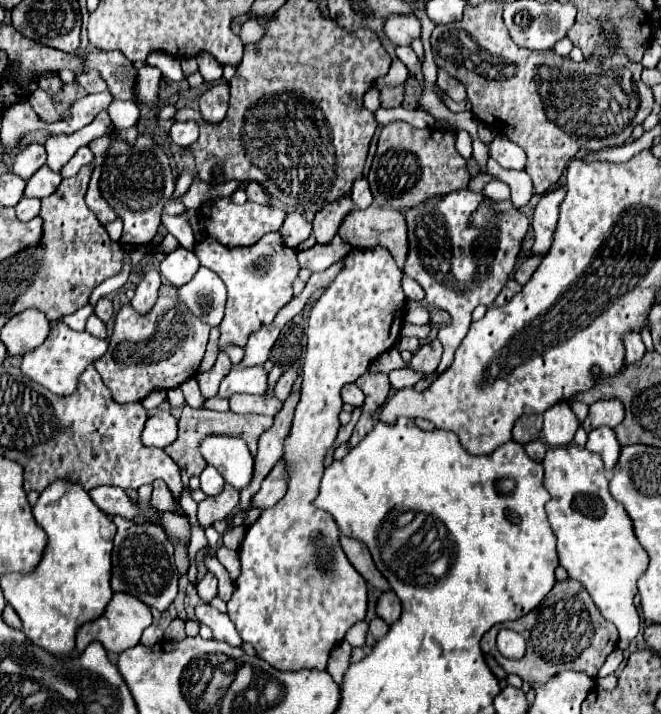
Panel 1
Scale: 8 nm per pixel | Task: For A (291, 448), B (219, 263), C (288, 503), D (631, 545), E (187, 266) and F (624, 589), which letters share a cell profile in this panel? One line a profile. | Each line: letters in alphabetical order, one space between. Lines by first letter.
A C
B
D F
E

